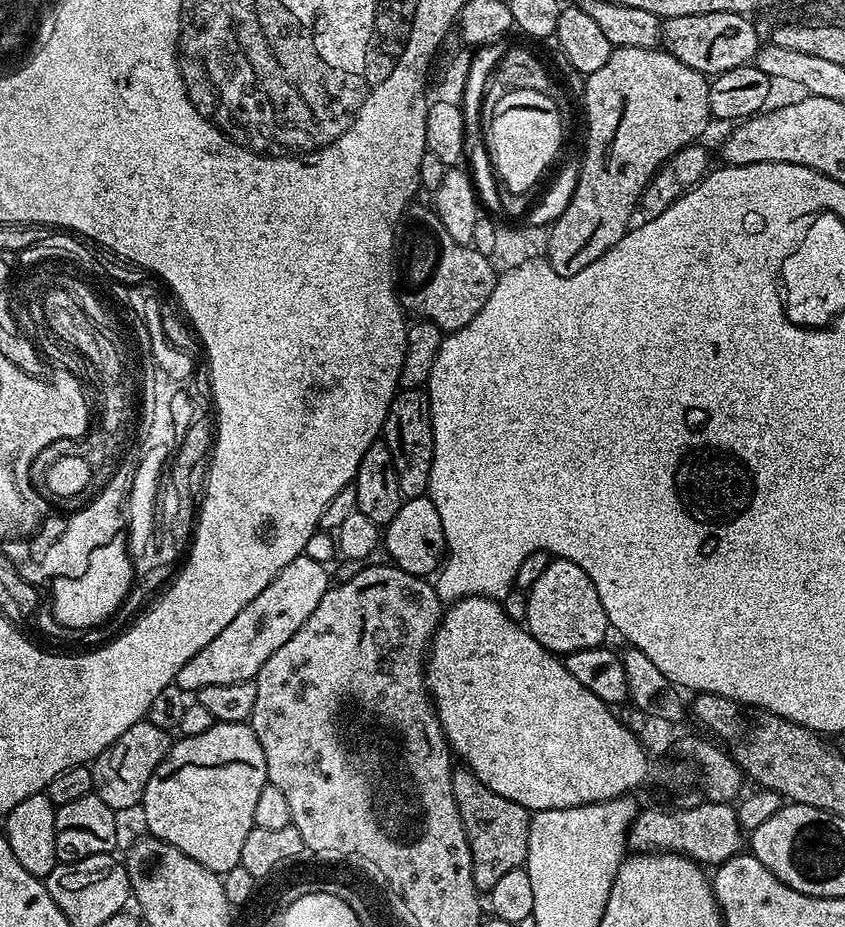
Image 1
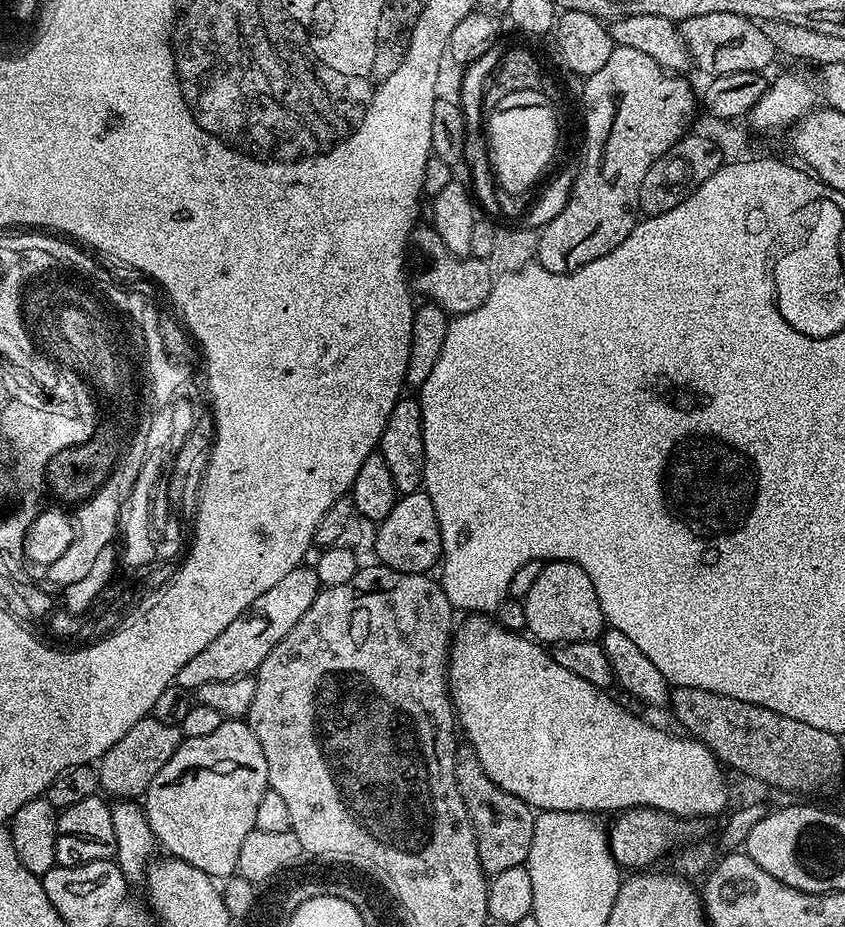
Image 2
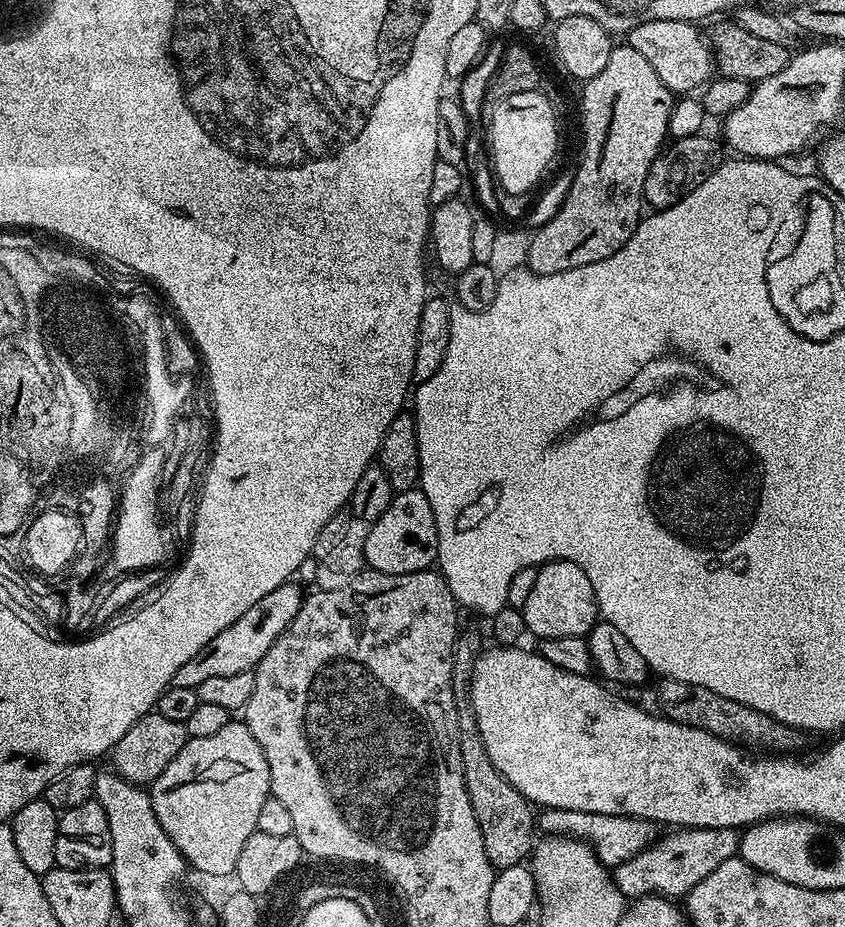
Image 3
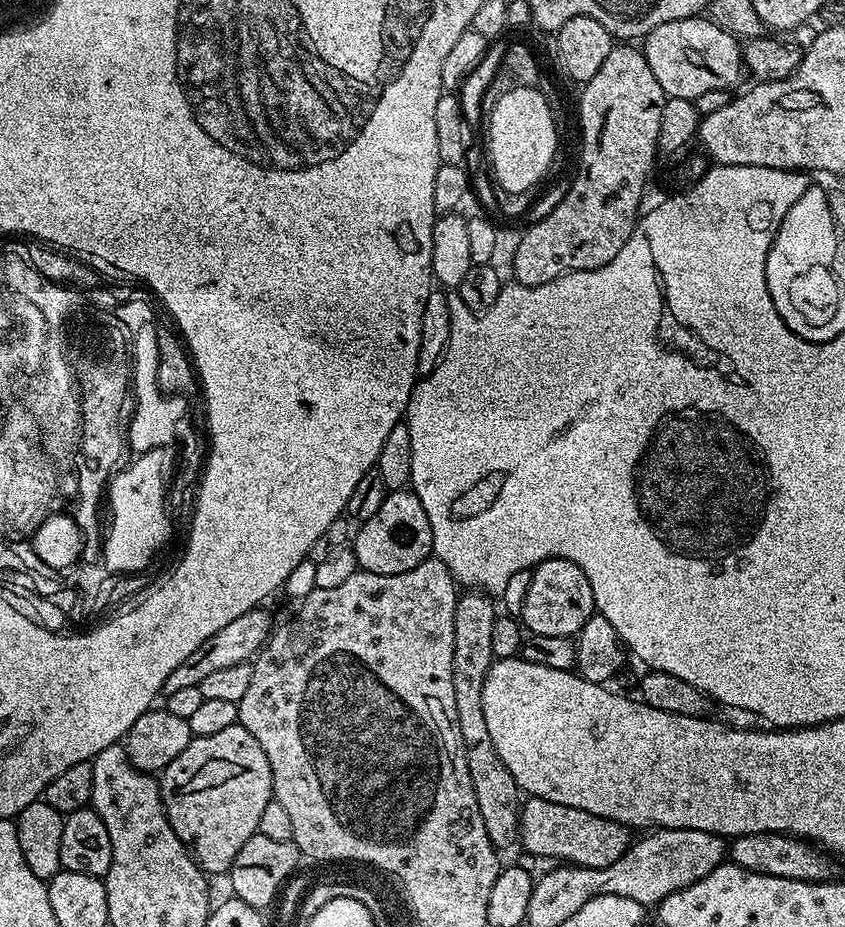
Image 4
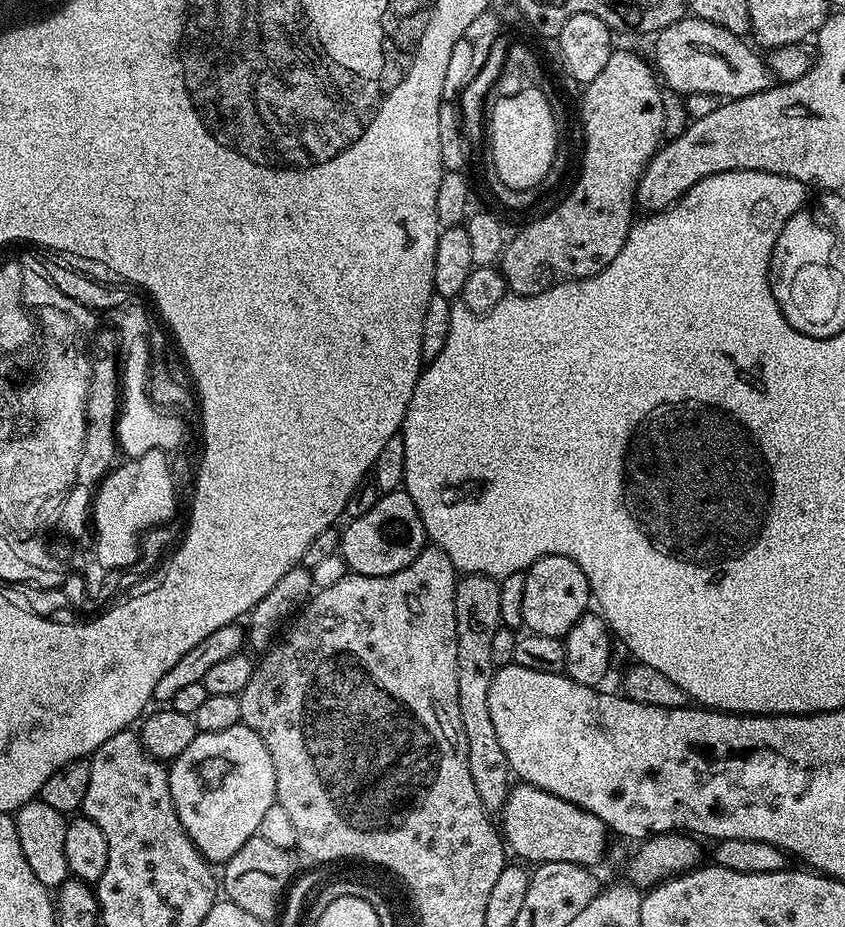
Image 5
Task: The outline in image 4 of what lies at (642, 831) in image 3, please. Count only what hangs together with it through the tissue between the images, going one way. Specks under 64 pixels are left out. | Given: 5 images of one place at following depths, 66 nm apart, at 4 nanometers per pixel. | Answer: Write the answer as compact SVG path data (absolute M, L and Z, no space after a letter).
M528 796L520 805L519 847L524 847L532 856L545 856L552 860L548 862L567 862L577 868L605 868L610 866L610 862L618 862L633 840L633 833L625 824L610 818L598 818L598 814L590 814L586 810L574 810L574 806L562 806L537 796Z

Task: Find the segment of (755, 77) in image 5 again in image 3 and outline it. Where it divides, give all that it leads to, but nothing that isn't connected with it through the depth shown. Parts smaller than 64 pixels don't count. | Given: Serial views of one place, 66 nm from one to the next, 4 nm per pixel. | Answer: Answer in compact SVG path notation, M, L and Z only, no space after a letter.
M655 20L642 22L634 26L626 34L627 47L638 50L650 66L654 66L654 74L662 78L662 82L674 94L692 94L703 89L714 76L714 53L712 45L699 32L697 25L691 20Z

